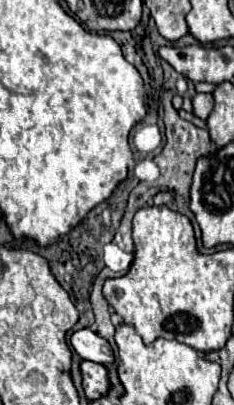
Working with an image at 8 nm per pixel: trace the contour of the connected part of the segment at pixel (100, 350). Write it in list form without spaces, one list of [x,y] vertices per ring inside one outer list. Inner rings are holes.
[[[91,328],[75,330],[71,336],[71,346],[83,360],[93,360],[93,362],[99,362],[105,366],[113,362],[113,350],[111,350],[109,342],[103,336],[99,336],[97,332],[93,332]]]

